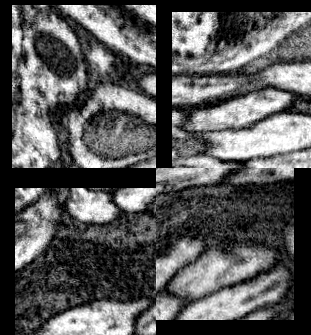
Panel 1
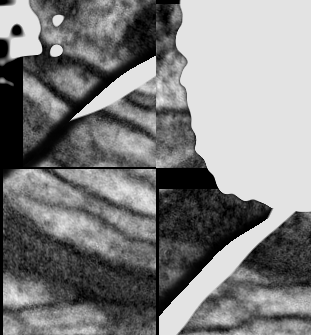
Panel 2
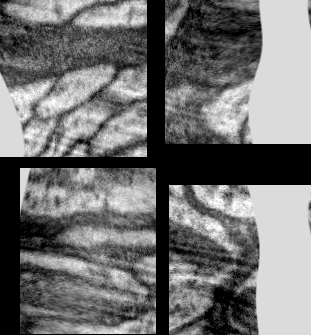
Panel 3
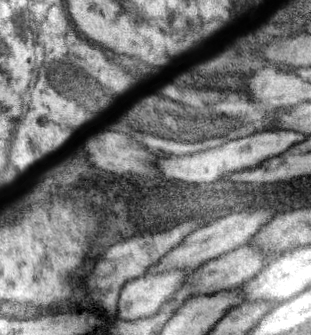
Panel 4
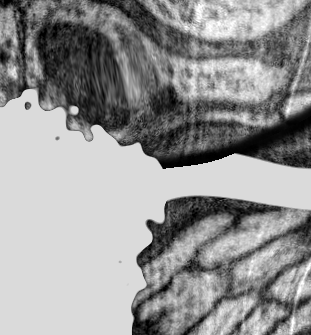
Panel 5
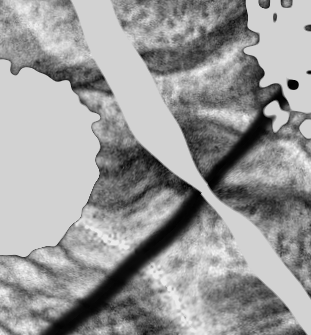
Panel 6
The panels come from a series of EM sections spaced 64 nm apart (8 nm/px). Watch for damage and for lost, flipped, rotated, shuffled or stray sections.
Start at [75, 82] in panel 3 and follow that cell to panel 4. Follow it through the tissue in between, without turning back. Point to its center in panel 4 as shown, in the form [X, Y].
[226, 235]

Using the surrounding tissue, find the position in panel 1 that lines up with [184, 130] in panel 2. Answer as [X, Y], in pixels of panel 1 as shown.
[55, 201]

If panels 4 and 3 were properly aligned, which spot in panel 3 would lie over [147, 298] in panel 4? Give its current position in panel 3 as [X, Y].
[47, 133]

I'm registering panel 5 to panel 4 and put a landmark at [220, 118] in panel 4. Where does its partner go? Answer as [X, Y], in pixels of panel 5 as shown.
[235, 131]

